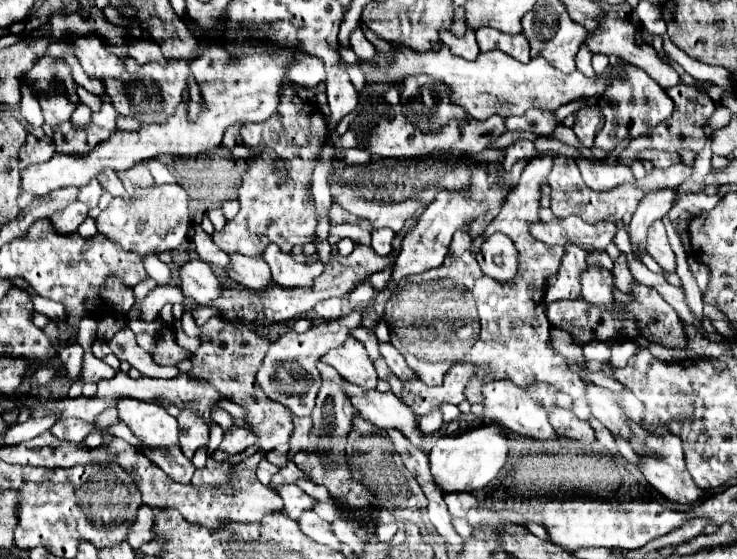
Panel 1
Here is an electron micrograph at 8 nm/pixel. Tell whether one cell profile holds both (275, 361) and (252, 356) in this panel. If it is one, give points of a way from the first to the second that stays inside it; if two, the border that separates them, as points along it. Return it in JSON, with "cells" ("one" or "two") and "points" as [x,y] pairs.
{"cells":"two","points":[[273,342],[271,348],[267,351],[267,356],[263,359],[259,372],[256,374],[256,380],[270,400],[291,408],[293,416]]}

